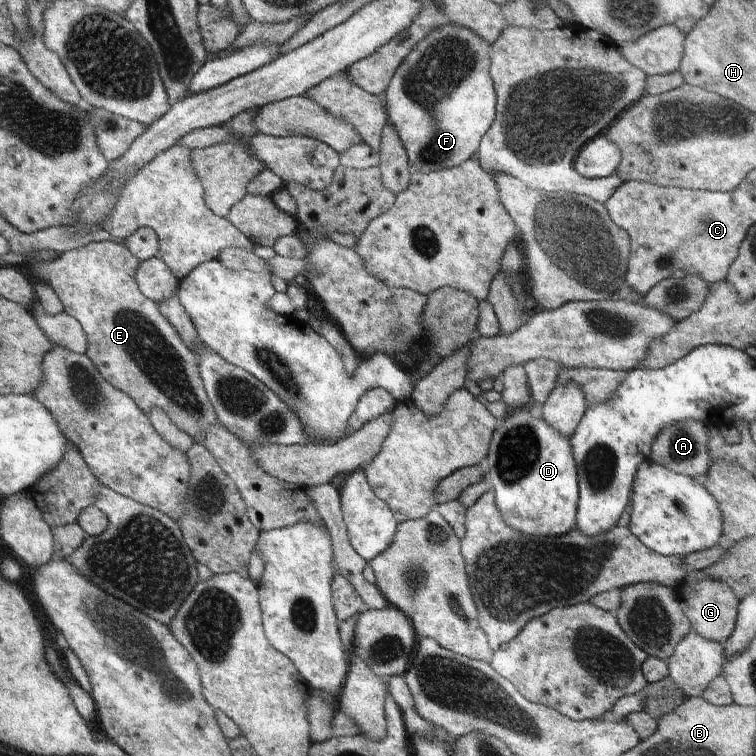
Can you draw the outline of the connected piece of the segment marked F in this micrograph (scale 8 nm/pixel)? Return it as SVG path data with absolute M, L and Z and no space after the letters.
M458 25L434 29L398 66L383 95L387 122L395 128L406 149L410 169L431 173L462 164L477 152L481 138L495 119L497 96L489 70L490 44Z

